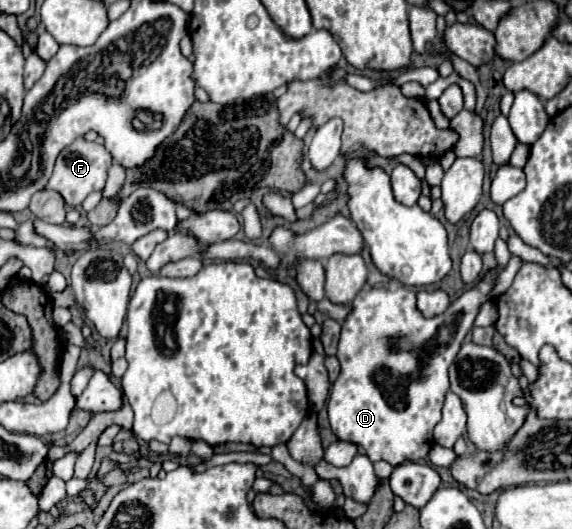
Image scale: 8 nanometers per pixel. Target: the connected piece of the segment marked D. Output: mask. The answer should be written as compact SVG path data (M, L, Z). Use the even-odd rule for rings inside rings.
M489 272L485 280L477 282L473 288L465 288L465 292L447 308L447 312L437 318L421 318L421 314L417 314L413 288L369 288L357 294L357 298L351 302L351 312L341 326L335 354L339 358L341 372L331 386L327 400L331 430L337 434L339 440L361 446L371 462L385 460L393 468L401 466L407 460L413 462L429 454L433 446L431 434L435 424L441 420L441 406L449 390L447 370L453 364L465 334L471 330L479 306L489 300L489 290L495 284L495 274L497 272ZM397 382L403 384L401 392L397 392Z

